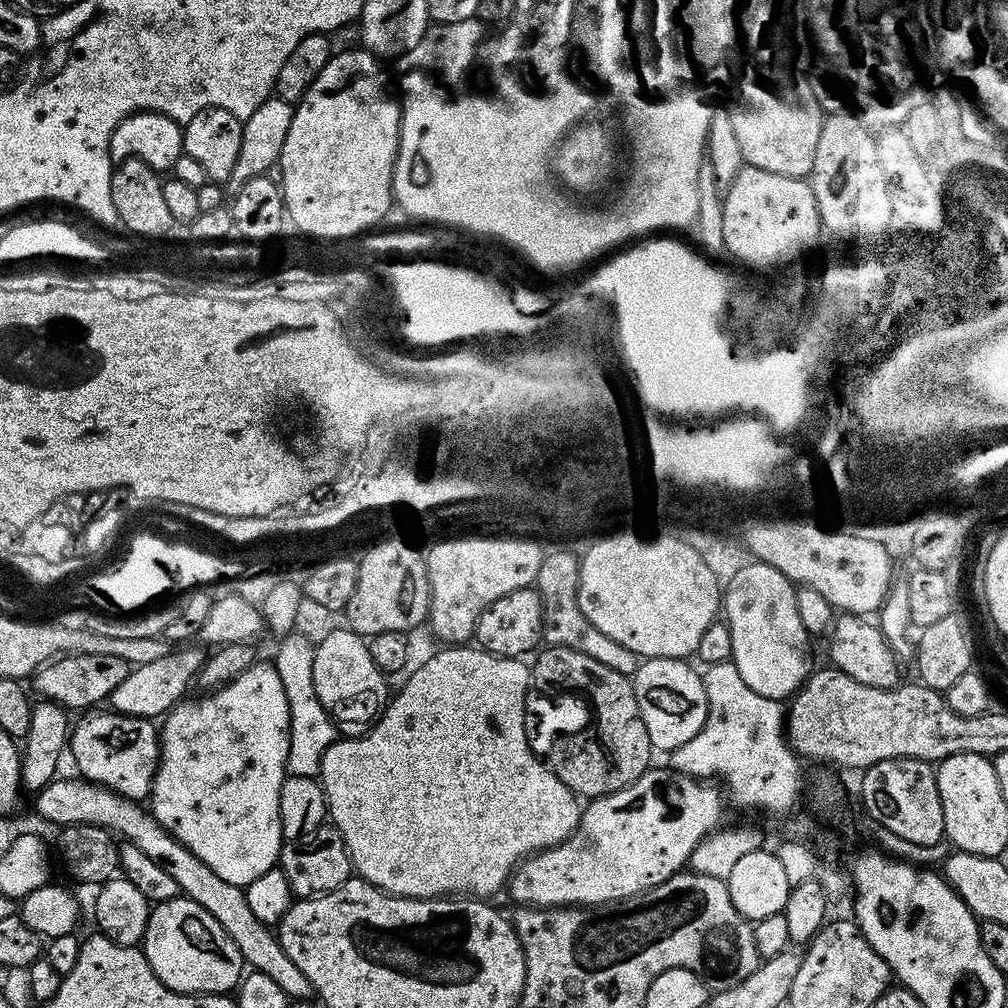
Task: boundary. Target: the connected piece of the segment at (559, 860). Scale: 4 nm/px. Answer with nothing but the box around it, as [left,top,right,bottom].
[510,767,724,908]

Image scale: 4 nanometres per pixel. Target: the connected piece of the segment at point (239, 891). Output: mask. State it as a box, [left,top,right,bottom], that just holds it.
[35,779,313,1001]

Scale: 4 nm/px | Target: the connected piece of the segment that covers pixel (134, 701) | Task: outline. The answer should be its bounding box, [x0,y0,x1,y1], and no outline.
[111,646,206,718]

